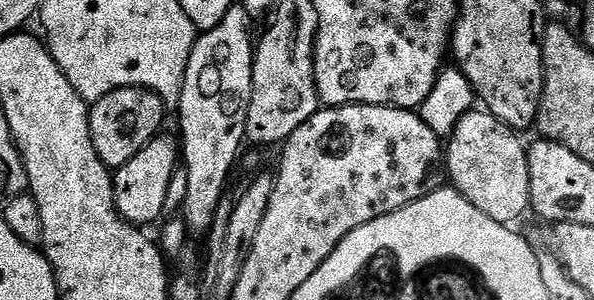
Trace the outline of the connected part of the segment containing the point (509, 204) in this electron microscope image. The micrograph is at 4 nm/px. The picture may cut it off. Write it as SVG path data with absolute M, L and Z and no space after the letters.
M474 110L459 118L443 148L443 164L449 167L448 183L467 198L475 210L506 226L516 225L516 220L530 211L529 154L526 141L517 136L520 135L499 118L484 110Z

